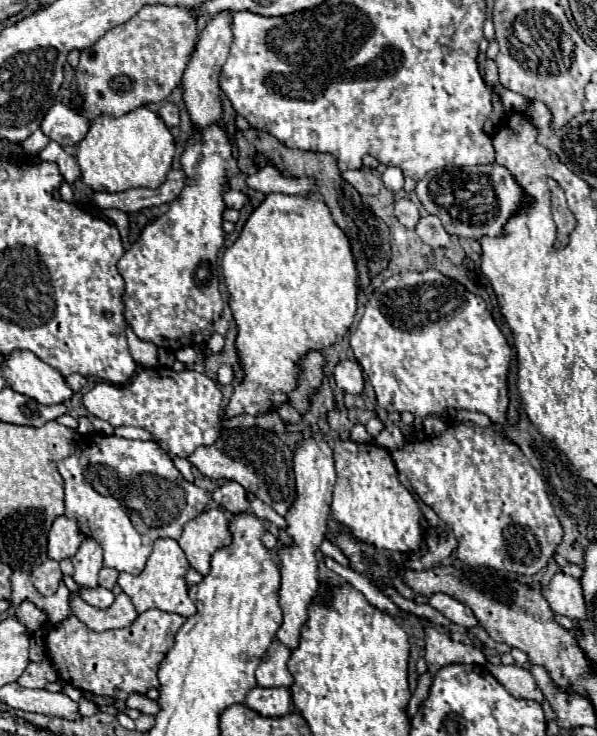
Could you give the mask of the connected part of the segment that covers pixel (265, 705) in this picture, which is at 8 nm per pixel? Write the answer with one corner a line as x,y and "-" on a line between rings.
254,687
246,695
246,707
264,717
282,717
290,711
290,689
286,687

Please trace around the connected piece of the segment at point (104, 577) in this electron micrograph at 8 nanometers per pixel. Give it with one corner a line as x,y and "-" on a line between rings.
106,567
100,571
100,577
98,577
98,581
104,589
112,589
116,585
116,579
118,579
118,571
116,569
106,569

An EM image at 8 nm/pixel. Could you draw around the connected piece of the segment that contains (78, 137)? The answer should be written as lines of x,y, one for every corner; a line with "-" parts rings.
56,103
46,113
40,129
46,137
66,147
66,145
76,145
84,139
88,131
88,121
70,107
66,107
64,103

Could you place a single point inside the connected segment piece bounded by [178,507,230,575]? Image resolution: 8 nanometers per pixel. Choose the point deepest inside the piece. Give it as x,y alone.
202,536

